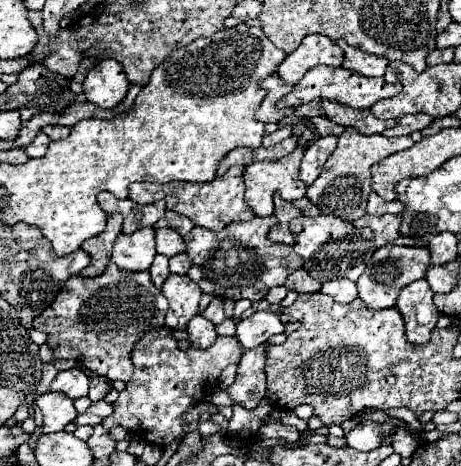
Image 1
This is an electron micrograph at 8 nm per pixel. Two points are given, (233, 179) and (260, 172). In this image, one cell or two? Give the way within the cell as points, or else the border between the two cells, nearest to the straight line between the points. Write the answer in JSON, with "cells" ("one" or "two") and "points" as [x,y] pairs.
{"cells":"two","points":[[245,166],[243,173],[245,184],[244,200],[253,209],[255,216]]}

